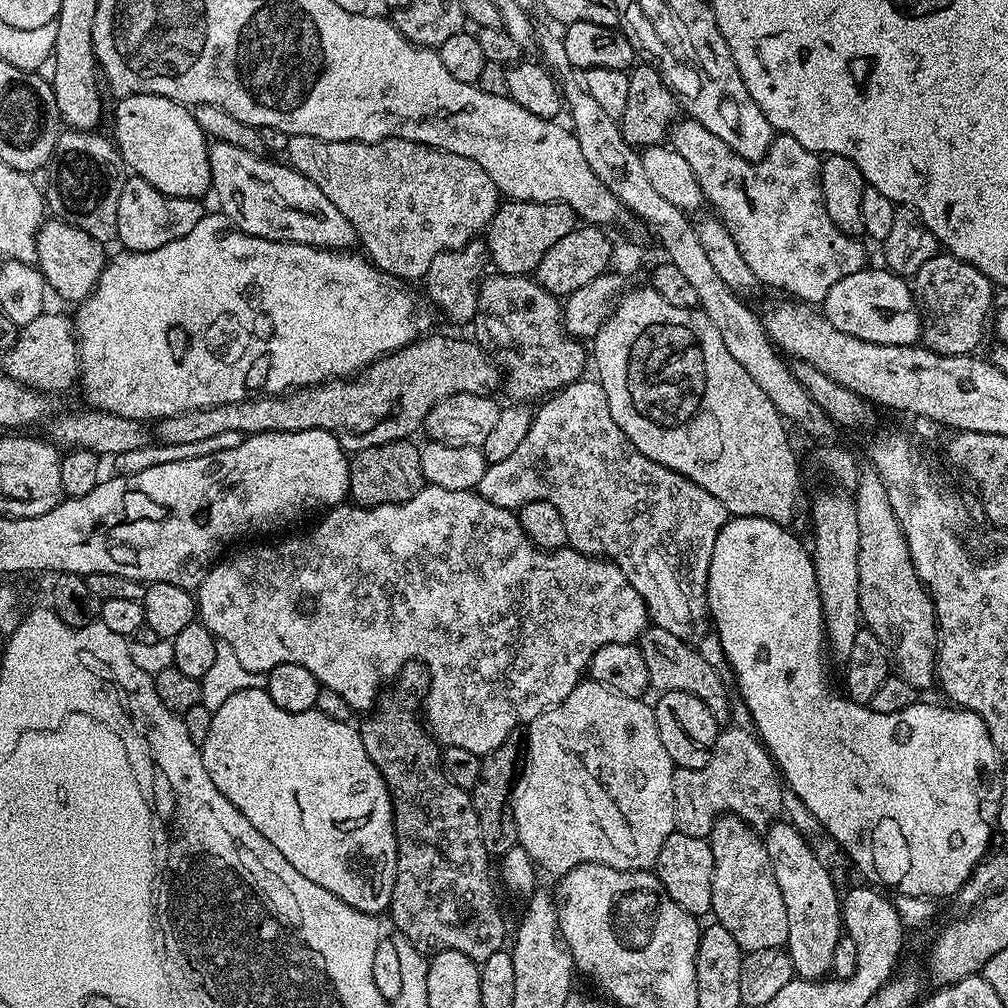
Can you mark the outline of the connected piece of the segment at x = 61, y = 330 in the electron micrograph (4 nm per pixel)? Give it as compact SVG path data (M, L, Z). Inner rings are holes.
M45 310L40 317L35 318L29 325L19 329L15 342L10 349L12 370L10 376L17 384L33 388L36 392L57 394L75 385L78 380L80 354L78 337L74 324L60 312Z

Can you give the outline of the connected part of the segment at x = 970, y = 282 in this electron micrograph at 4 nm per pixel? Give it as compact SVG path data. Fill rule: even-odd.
M947 254L930 258L930 262L926 262L926 266L922 266L914 277L914 296L922 313L923 347L939 356L975 353L984 334L984 323L987 320L989 323L993 311L992 292L992 281L969 264Z

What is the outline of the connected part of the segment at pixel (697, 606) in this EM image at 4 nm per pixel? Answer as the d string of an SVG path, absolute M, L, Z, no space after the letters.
M581 378L575 380L573 384L561 388L559 392L547 399L549 401L538 412L535 411L529 432L519 443L518 450L514 451L510 458L505 458L496 463L489 463L488 468L482 474L482 482L478 491L480 495L485 496L490 502L494 502L494 506L502 506L513 510L519 510L526 502L549 500L558 510L558 514L562 514L562 522L566 522L568 544L578 552L587 552L590 556L607 558L612 563L617 564L624 577L628 579L628 583L634 586L634 590L638 590L638 594L647 604L651 623L655 627L674 634L674 638L682 638L689 642L699 641L700 637L705 635L710 628L708 614L710 558L714 554L718 534L722 530L722 526L728 523L730 514L726 510L726 506L722 502L718 502L718 498L714 498L714 494L710 494L702 486L687 480L682 474L678 474L674 470L646 458L646 454L639 452L634 446L634 442L630 442L630 438L626 438L626 434L620 429L618 422L614 422L614 418L610 414L610 402L606 402L606 390L602 390L599 379L588 379Z

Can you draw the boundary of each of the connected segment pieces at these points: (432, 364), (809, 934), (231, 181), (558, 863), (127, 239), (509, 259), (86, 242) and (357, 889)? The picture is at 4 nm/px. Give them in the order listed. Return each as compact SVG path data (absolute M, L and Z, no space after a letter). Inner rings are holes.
M426 336L413 340L405 348L391 352L388 356L383 356L381 360L376 360L368 365L366 370L351 378L333 378L323 384L297 388L283 394L267 394L268 396L260 394L242 402L190 410L180 416L167 416L155 421L155 439L157 436L164 443L161 445L176 446L172 444L200 444L203 440L224 436L227 432L240 432L239 434L253 436L263 432L293 432L321 428L333 432L345 452L355 454L386 442L415 437L415 432L419 433L423 429L425 418L438 402L463 392L482 396L491 393L493 391L491 388L496 384L497 369L494 367L494 361L475 339L472 341L459 340L456 336Z
M791 822L780 823L767 825L762 839L766 854L770 854L770 866L774 866L774 878L778 878L778 890L782 890L782 902L786 902L786 951L792 960L792 971L801 981L819 982L831 973L834 946L838 946L842 935L842 900L838 892L836 896L827 866L804 841L805 833Z
M213 143L208 149L212 171L211 191L216 192L219 211L223 212L240 231L251 236L264 236L267 240L288 240L291 244L305 244L315 248L348 250L358 238L356 228L306 178L287 163L275 164L263 160L233 144Z
M588 678L583 682L576 685L576 688L569 696L561 702L561 704L555 704L553 708L548 708L540 715L537 720L532 721L527 725L526 732L528 732L528 740L526 736L526 751L522 756L522 767L519 769L516 777L516 783L513 787L510 797L510 820L516 829L516 839L519 847L526 850L526 854L530 854L530 858L536 863L537 869L543 870L544 868L548 872L556 872L555 874L563 874L570 871L572 868L578 867L580 864L605 864L611 868L620 868L624 872L631 872L633 870L648 870L655 865L658 854L662 850L662 842L666 842L666 838L674 831L677 831L676 815L674 814L674 778L672 773L674 771L674 765L670 754L666 754L666 746L662 746L662 737L658 735L658 722L656 721L656 710L651 703L647 704L647 699L639 696L627 696L621 692L614 691L613 688L607 688L604 684L598 683L597 680Z
M132 174L125 179L122 186L122 194L118 198L118 230L116 240L124 243L123 247L130 252L149 252L158 250L158 246L166 246L166 242L174 242L194 226L205 216L206 208L203 208L200 200L190 198L174 198L162 194L150 182L146 182L141 176Z
M508 200L501 203L496 216L486 229L486 256L501 276L528 276L535 273L538 262L566 234L577 227L578 217L565 204L539 204L529 200Z
M64 218L59 219L45 219L40 226L40 235L36 242L38 269L53 293L56 291L64 300L79 302L96 289L96 283L106 263L106 248L77 224Z
M263 688L242 689L226 698L226 702L213 711L210 734L202 745L202 755L208 773L212 775L212 781L220 792L226 794L230 802L234 802L236 809L275 846L290 862L290 866L294 866L294 870L306 874L310 882L318 882L318 886L330 890L330 894L334 894L354 910L373 914L387 913L396 881L396 827L392 821L392 795L388 792L378 766L374 766L370 754L366 754L366 746L362 746L359 731L355 727L351 728L352 726L349 721L335 720L315 710L311 712L282 710L282 706L274 706L270 694Z

